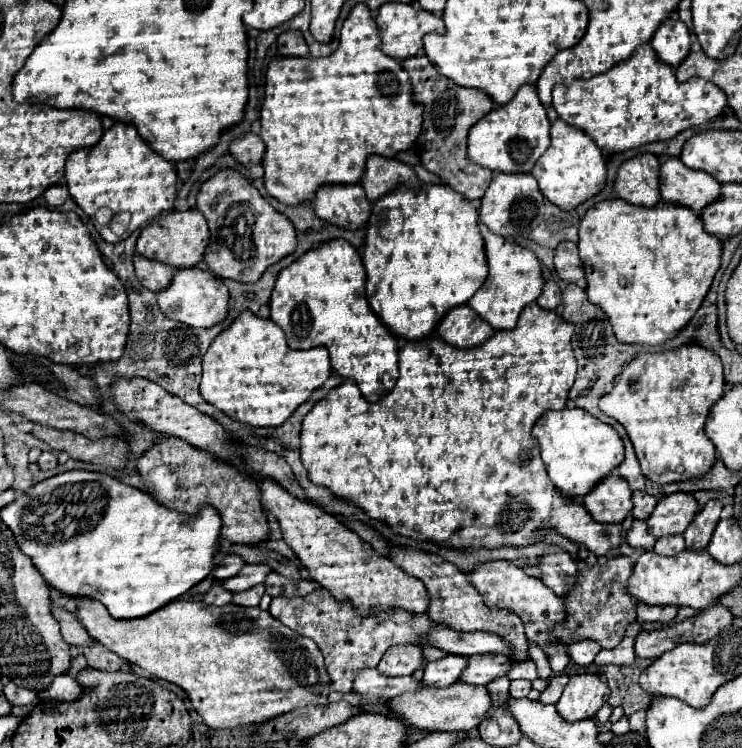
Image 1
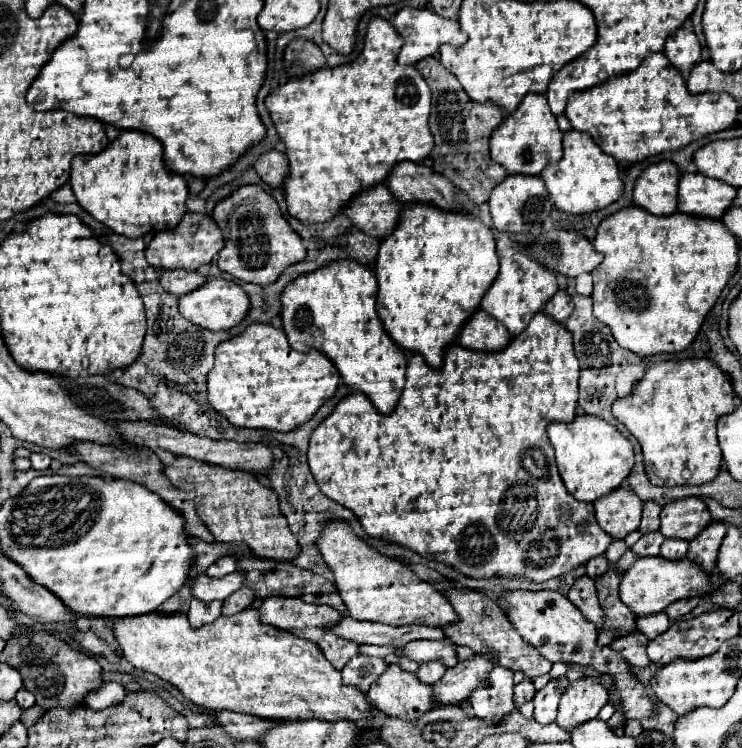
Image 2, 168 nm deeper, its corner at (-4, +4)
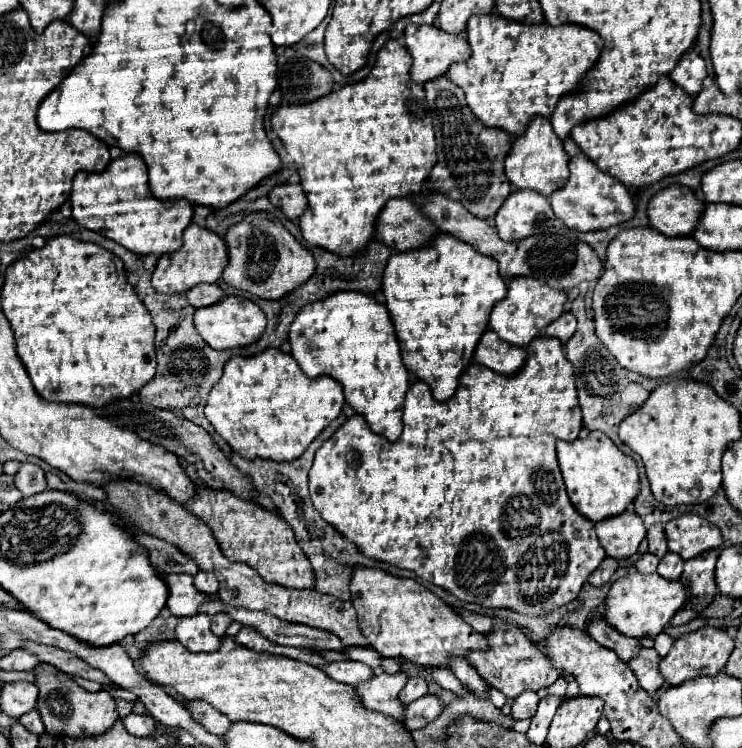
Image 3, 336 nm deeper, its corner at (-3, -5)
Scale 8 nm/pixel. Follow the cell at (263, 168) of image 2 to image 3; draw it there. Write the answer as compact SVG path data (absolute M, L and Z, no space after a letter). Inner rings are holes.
M285 184L271 190L269 200L279 208L291 222L297 222L299 216L307 210L307 196L299 184Z

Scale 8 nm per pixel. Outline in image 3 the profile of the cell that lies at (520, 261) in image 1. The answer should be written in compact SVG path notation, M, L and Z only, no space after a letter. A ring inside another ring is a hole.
M513 278L509 282L509 294L503 302L497 302L497 306L491 312L489 328L497 332L497 336L513 346L527 346L531 340L543 336L543 330L559 318L565 310L567 294L559 290L551 290L547 284L539 282L537 278Z

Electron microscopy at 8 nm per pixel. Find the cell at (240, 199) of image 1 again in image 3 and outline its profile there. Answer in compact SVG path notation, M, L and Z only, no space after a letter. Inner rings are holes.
M249 214L243 222L229 228L227 236L229 264L223 280L239 290L251 292L265 300L279 300L299 288L315 272L313 254L301 246L279 220L267 220L261 214Z

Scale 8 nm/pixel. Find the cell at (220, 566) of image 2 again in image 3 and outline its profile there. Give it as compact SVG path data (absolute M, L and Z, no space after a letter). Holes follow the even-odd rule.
M197 572L195 576L193 576L193 584L195 584L195 588L199 590L199 592L203 592L203 594L217 594L217 590L219 590L219 582L217 582L217 578L213 576L213 574L207 574L207 572Z

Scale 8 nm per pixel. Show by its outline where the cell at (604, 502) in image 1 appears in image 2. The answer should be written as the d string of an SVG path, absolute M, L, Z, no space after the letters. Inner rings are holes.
M618 487L612 493L602 495L594 501L594 509L598 525L614 539L624 539L640 525L642 501L628 487Z

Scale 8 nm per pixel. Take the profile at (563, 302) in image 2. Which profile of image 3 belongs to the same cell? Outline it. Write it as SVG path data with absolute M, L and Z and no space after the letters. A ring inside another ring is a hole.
M565 312L561 318L551 322L551 326L547 326L545 336L547 338L557 338L557 340L561 340L565 344L575 334L575 322L577 322L575 316L571 312Z

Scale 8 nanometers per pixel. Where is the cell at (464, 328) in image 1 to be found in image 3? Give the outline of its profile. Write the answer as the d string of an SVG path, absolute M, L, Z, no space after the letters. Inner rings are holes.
M487 330L475 350L475 362L487 366L489 370L495 370L497 374L511 376L521 370L525 364L527 350L519 346L511 346L509 342L503 342L493 330Z

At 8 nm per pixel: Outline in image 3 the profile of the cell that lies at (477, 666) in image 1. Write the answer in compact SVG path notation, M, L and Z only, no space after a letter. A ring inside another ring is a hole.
M423 696L405 708L405 712L401 716L401 724L409 732L419 730L419 728L427 726L429 722L433 722L441 710L443 710L443 702L437 696Z

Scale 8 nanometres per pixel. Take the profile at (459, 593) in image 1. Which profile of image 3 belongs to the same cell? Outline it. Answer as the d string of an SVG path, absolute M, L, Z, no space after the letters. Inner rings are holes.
M493 620L495 630L487 634L491 650L487 652L475 652L467 654L467 662L499 692L503 692L507 698L517 698L525 690L537 692L539 688L551 686L559 678L559 670L549 662L549 658L541 652L539 644L535 644L531 638L527 638L521 628L513 628L511 624L503 620Z

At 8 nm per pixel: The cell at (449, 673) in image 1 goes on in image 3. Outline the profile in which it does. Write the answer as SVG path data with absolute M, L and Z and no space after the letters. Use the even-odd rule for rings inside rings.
M409 678L405 688L403 688L403 692L399 694L399 702L407 706L407 704L411 704L413 700L417 700L417 698L421 698L425 694L427 694L425 680L423 678Z

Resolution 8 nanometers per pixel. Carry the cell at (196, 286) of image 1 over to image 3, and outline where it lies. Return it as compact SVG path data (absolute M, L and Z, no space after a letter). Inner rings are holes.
M225 296L221 302L199 308L195 312L195 326L197 326L199 336L215 350L243 348L243 346L257 342L261 334L265 332L265 324L267 324L267 318L263 310L255 302L241 298L241 296Z

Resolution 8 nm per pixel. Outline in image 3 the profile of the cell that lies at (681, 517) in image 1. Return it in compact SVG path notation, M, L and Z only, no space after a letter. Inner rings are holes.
M683 514L665 524L669 552L679 554L683 560L691 560L703 552L717 550L723 544L723 536L715 524L697 516Z

